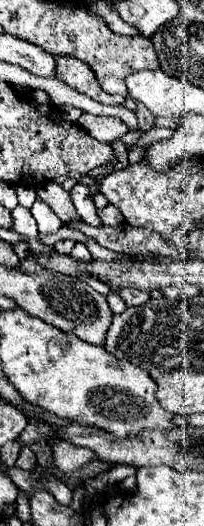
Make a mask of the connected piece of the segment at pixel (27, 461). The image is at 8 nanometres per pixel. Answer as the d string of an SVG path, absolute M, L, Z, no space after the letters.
M28 446L22 448L22 452L20 452L20 456L18 456L16 460L16 466L24 468L24 470L36 468L36 456L34 456L34 452L32 452Z

